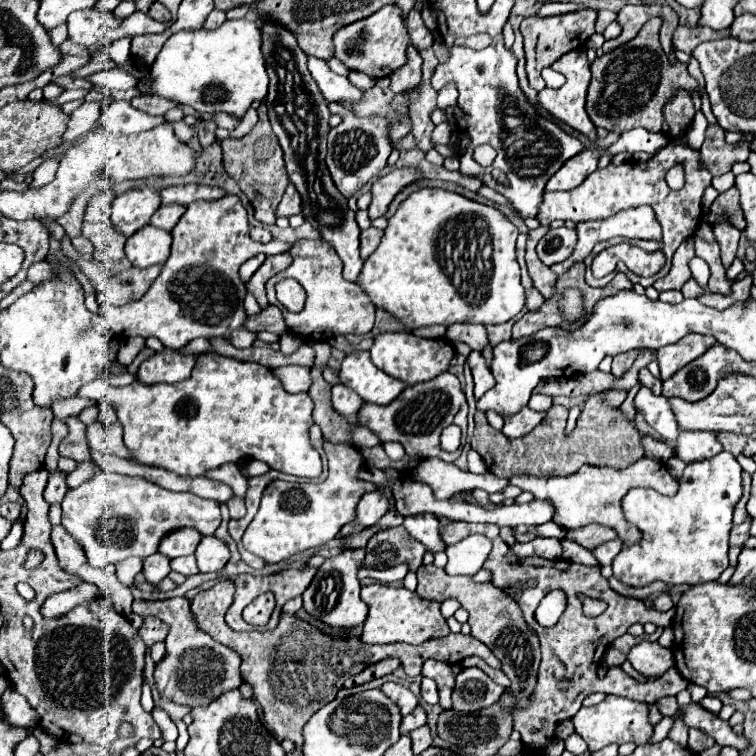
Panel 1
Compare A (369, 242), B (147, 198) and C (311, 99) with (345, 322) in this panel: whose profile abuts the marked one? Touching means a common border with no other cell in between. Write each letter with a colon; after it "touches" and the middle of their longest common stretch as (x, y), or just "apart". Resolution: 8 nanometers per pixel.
A: apart
B: apart
C: touches (339, 259)

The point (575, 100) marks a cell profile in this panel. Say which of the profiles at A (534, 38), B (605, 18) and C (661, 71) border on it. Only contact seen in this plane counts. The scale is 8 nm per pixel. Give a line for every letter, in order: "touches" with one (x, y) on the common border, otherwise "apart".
A: touches (570, 51)
B: apart
C: touches (585, 98)

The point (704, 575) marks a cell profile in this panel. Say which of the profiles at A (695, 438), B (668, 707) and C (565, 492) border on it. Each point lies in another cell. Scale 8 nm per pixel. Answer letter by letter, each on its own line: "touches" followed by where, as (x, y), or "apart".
A: touches (705, 458)
B: apart
C: touches (651, 489)

